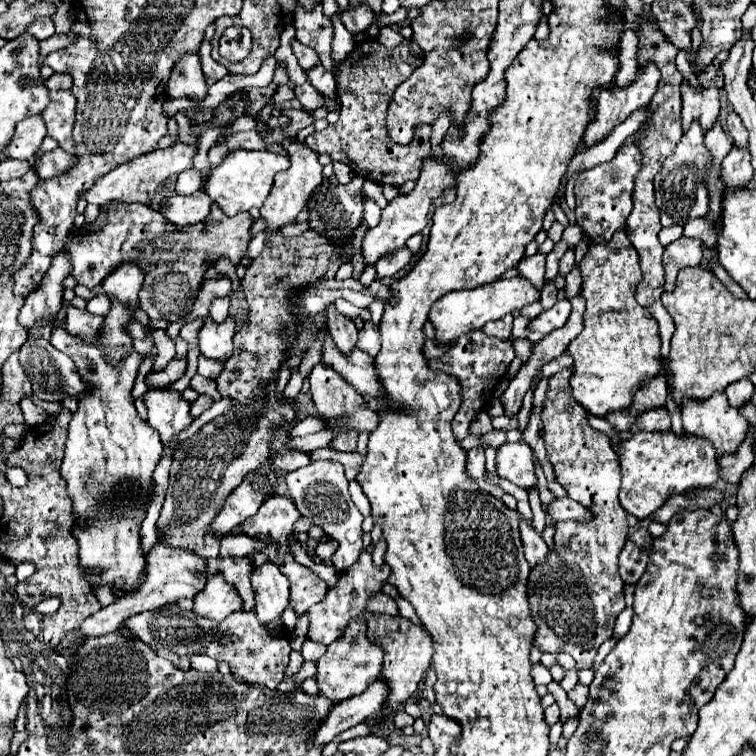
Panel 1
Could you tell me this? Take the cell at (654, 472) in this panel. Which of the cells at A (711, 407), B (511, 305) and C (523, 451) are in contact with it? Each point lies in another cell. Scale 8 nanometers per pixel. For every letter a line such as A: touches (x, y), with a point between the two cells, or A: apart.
A: touches (706, 440)
B: apart
C: apart

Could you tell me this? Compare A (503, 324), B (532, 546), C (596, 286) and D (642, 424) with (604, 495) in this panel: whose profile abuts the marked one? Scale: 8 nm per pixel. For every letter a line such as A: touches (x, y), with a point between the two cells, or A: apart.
A: apart
B: touches (542, 561)
C: touches (574, 397)
D: apart

